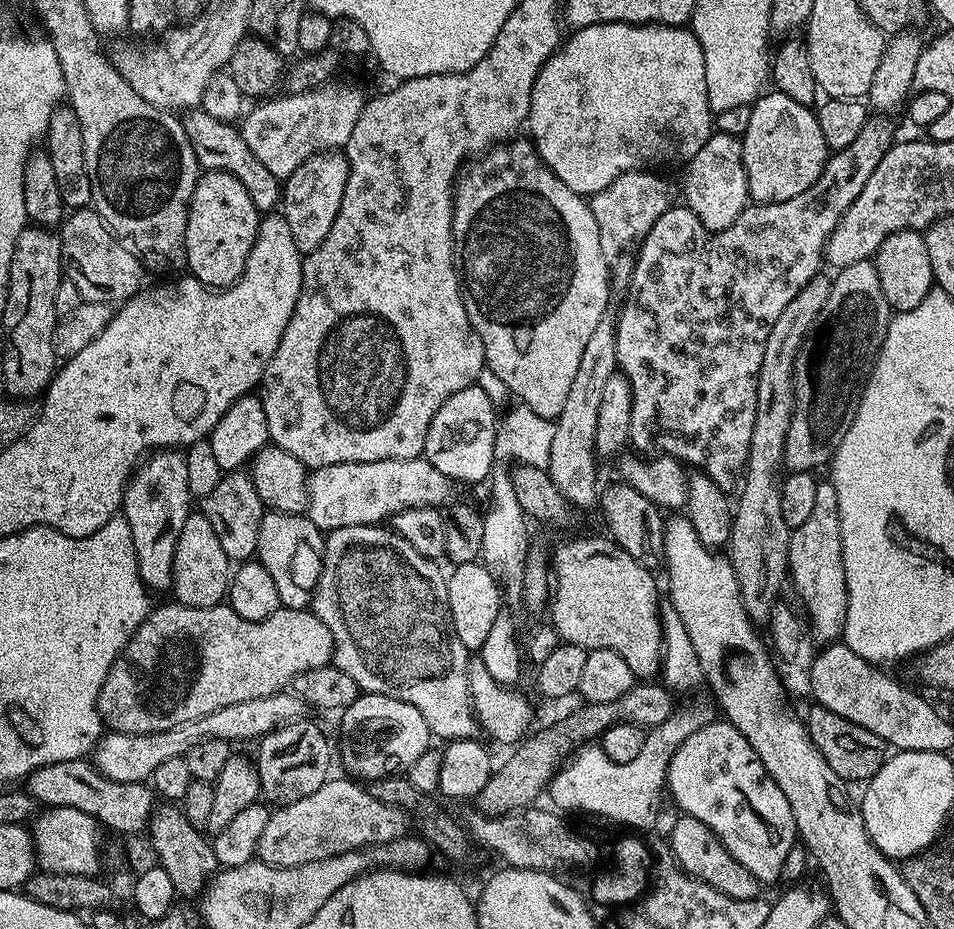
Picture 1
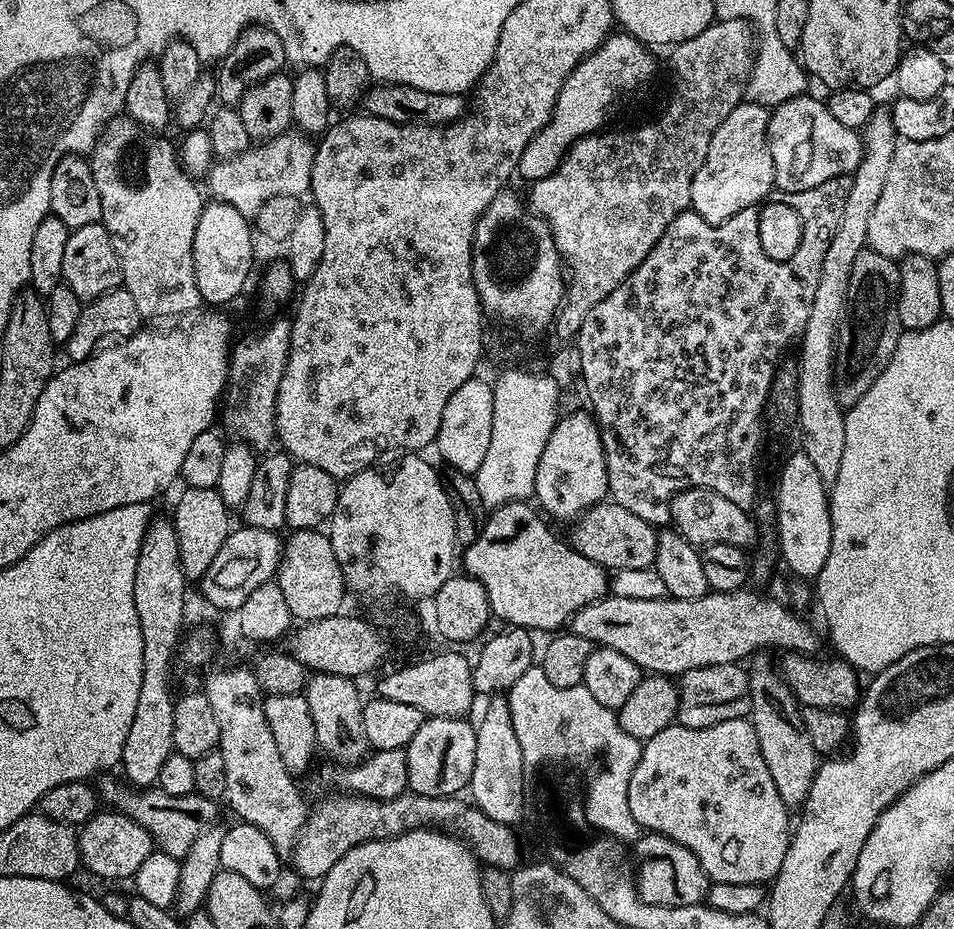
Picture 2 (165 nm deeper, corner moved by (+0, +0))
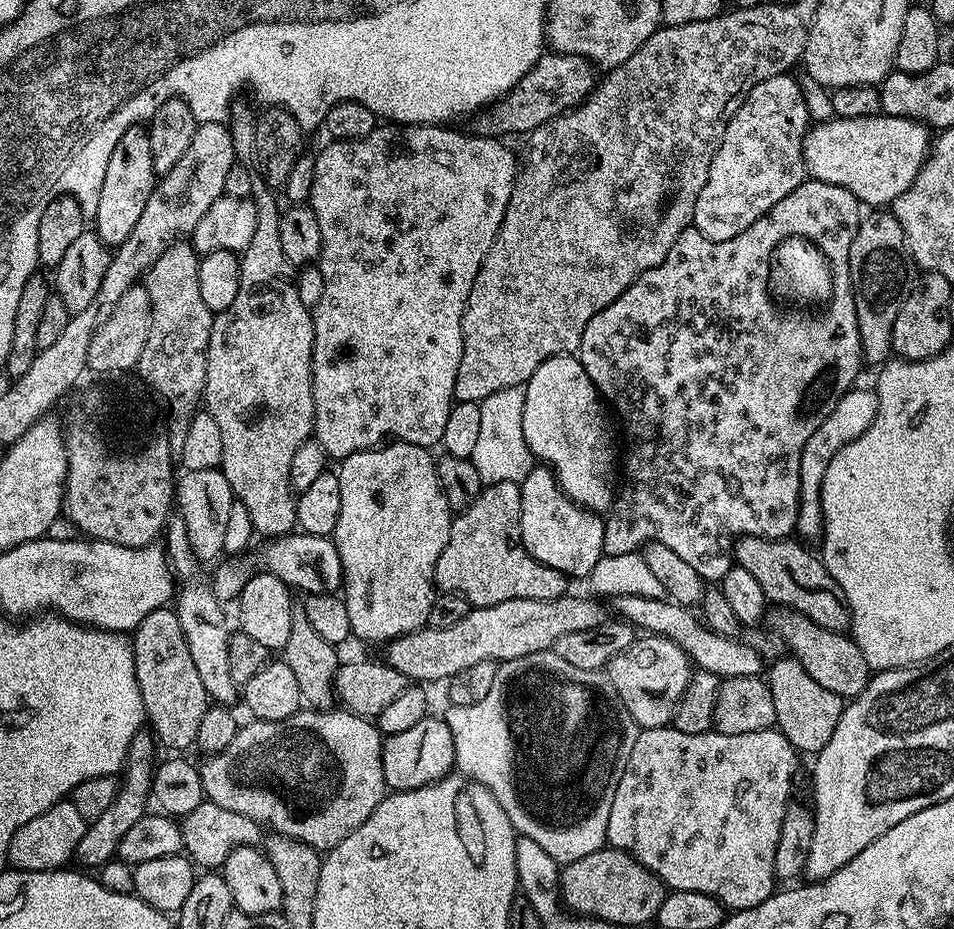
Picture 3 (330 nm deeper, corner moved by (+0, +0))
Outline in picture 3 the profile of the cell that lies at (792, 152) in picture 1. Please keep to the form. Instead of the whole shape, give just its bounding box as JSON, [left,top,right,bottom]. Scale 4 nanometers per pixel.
[804,116,929,206]

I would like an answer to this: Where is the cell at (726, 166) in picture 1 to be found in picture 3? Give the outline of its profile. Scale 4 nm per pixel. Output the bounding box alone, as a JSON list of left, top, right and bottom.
[692,74,810,242]

